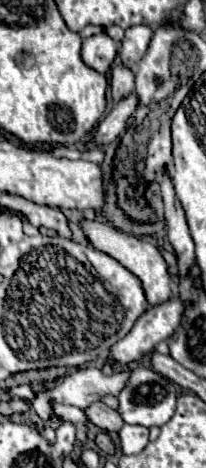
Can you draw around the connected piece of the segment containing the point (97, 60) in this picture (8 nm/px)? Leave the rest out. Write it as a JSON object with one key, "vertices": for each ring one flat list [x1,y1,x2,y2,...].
{"vertices":[[100,32,82,42,82,60,96,72,106,74,116,58,116,50,116,42,106,32]]}

